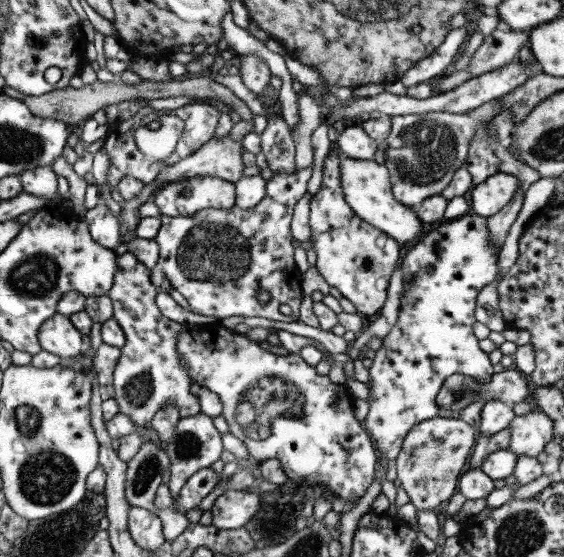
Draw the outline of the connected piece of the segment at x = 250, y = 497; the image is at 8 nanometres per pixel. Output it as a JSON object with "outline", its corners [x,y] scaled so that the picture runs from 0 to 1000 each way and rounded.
{"outline":[[[413,876],[394,883],[379,898],[372,912],[374,943],[387,950],[418,950],[433,941],[456,919],[457,890],[429,876]]]}

